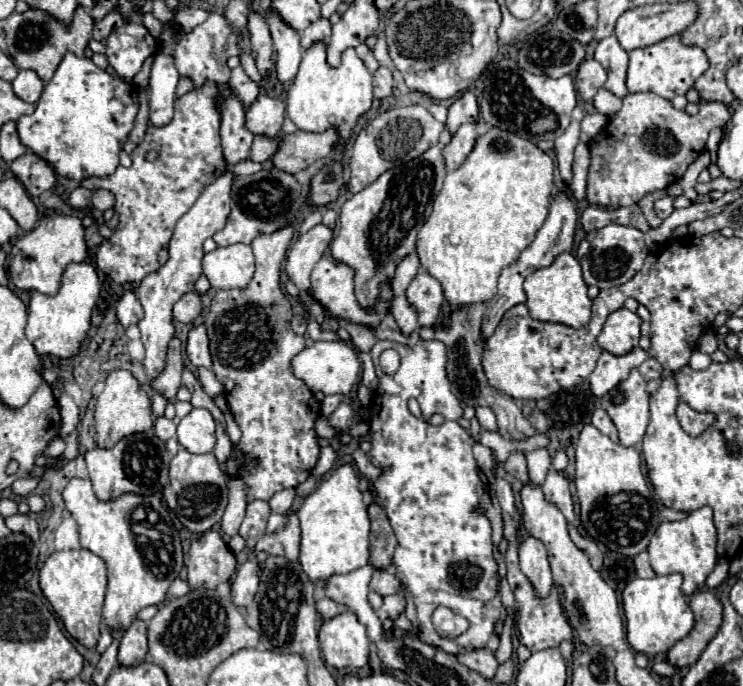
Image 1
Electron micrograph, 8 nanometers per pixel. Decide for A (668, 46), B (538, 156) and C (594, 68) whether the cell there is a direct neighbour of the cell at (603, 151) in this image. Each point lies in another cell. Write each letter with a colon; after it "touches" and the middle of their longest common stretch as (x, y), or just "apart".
A: touches (651, 91)
B: apart
C: apart

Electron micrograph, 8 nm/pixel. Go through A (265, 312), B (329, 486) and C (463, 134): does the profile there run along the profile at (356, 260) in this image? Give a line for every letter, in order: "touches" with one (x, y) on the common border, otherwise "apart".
A: apart
B: apart
C: touches (443, 150)

